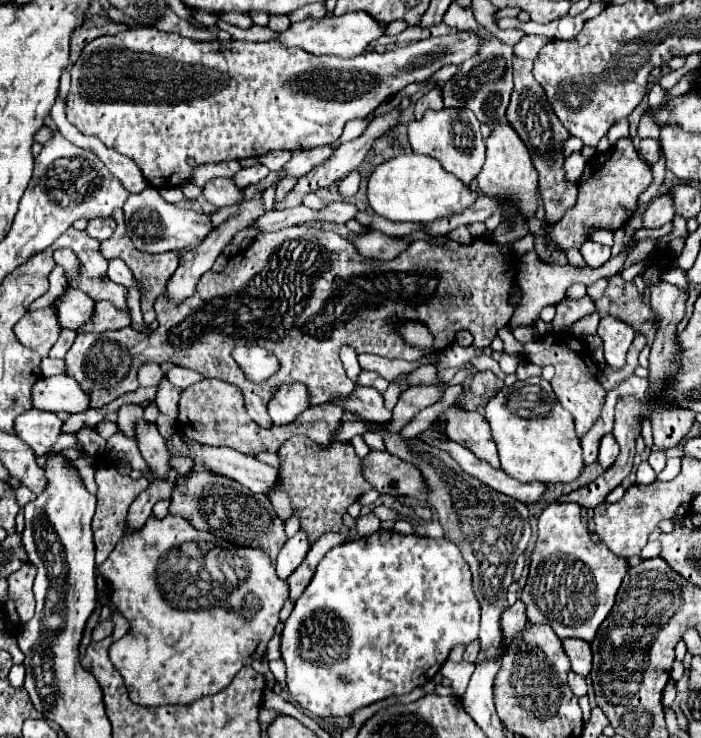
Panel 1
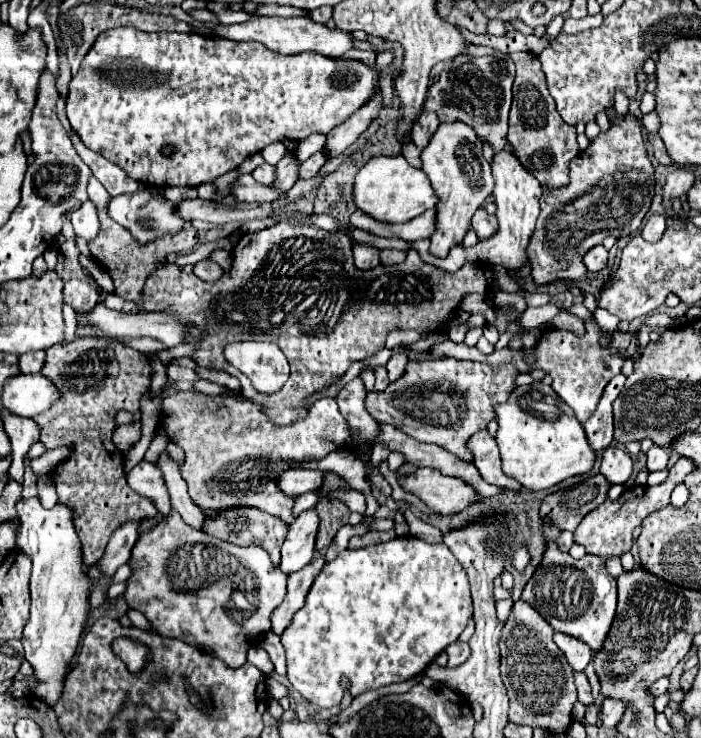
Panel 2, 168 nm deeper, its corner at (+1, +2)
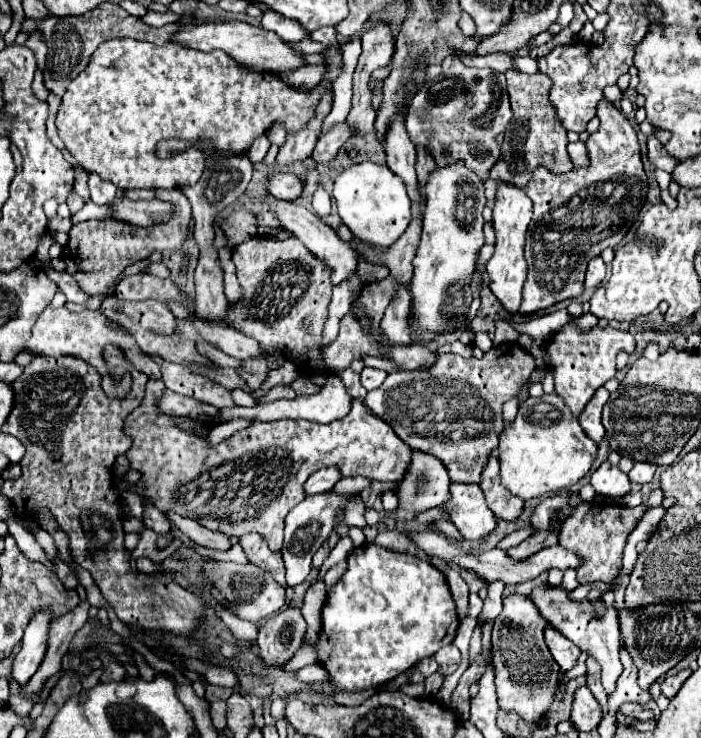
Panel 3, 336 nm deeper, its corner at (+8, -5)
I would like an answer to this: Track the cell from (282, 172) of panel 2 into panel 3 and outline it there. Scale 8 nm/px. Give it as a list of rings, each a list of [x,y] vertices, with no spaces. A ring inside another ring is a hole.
[[[326,93],[326,95],[322,95],[322,99],[316,107],[316,115],[308,121],[308,125],[300,131],[286,135],[286,143],[280,147],[276,163],[288,165],[288,163],[304,161],[306,157],[310,157],[314,151],[314,145],[322,133],[322,121],[330,113],[330,109],[332,109],[332,95]]]

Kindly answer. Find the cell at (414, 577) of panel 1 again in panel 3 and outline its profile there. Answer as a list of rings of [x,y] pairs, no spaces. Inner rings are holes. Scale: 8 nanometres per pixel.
[[[376,543],[356,547],[348,557],[348,569],[332,587],[322,607],[322,631],[318,639],[318,661],[328,671],[326,683],[314,683],[318,693],[334,695],[332,683],[346,691],[380,687],[398,677],[424,657],[432,657],[440,647],[454,641],[458,629],[456,603],[446,577],[428,561],[414,555],[388,551]]]

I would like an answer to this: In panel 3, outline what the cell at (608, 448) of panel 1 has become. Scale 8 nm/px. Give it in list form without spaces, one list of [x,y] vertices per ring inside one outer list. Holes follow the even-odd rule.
[[[604,461],[594,473],[592,473],[592,487],[598,495],[604,497],[624,497],[630,493],[630,479],[626,473],[622,473],[618,467]]]

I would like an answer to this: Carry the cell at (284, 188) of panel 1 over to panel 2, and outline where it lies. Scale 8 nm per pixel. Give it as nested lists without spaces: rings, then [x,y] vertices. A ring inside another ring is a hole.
[[[323,150],[315,152],[309,160],[305,160],[305,162],[299,166],[299,172],[297,172],[299,180],[309,180],[309,178],[313,178],[313,176],[321,170],[321,166],[323,166],[325,162],[327,162],[327,158],[325,158]]]

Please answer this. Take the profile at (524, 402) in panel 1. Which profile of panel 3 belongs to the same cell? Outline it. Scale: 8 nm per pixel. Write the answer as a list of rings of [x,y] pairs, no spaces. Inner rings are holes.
[[[550,393],[520,405],[514,425],[500,435],[498,451],[502,485],[512,495],[528,501],[578,483],[590,471],[598,445],[582,431],[578,417],[566,407],[562,397]]]

